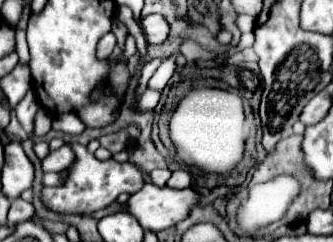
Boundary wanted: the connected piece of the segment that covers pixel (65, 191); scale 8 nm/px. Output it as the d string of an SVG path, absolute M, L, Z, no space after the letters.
M72 143L70 147L76 153L78 163L72 165L68 181L60 187L46 187L42 191L44 205L50 207L52 211L58 211L58 213L94 213L98 209L108 207L120 193L136 193L144 185L142 173L134 165L119 163L114 159L110 159L110 161L98 160L86 151L84 145L78 145L78 143Z

